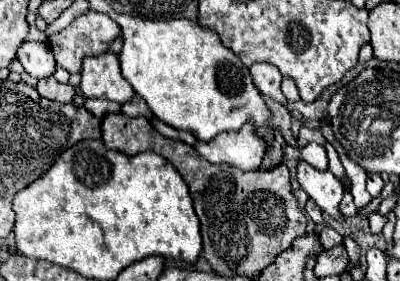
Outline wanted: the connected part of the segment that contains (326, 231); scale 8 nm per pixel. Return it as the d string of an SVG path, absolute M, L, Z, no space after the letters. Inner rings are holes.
M322 228L320 230L320 240L322 240L324 248L332 248L332 246L342 242L342 236L334 228Z

